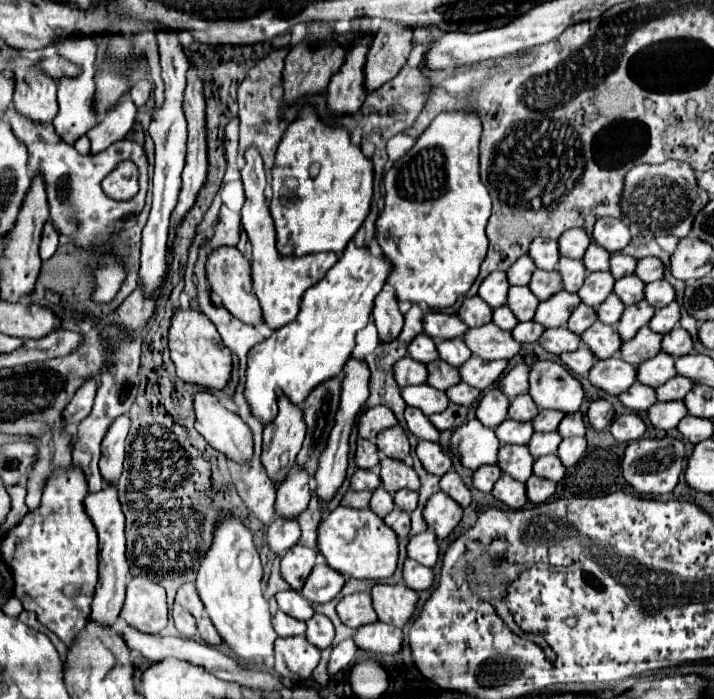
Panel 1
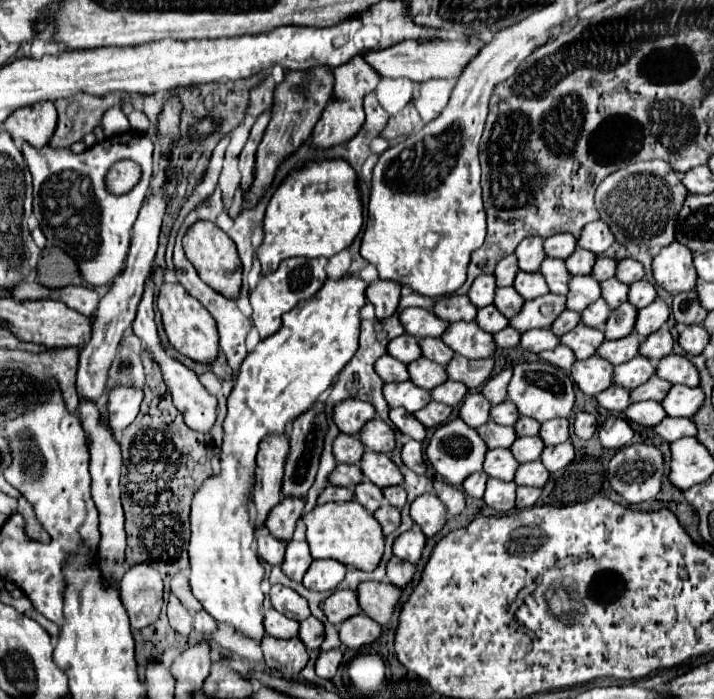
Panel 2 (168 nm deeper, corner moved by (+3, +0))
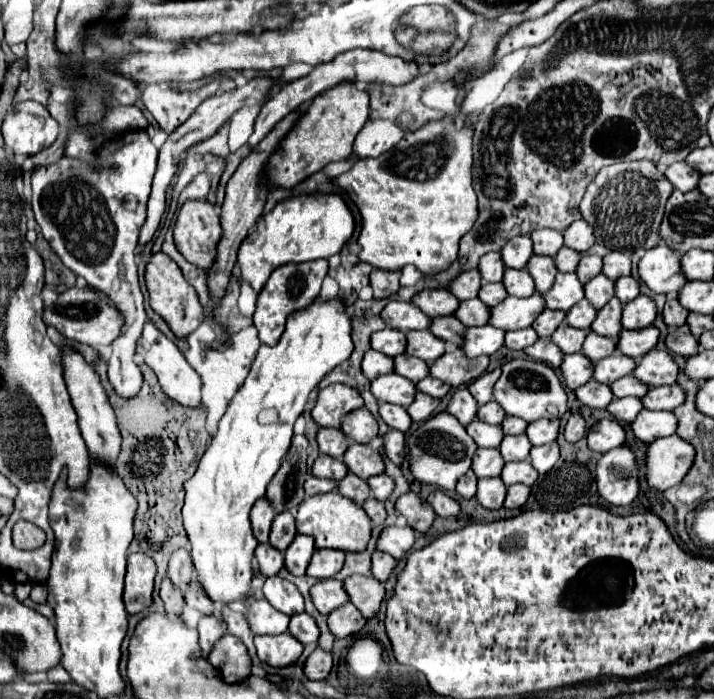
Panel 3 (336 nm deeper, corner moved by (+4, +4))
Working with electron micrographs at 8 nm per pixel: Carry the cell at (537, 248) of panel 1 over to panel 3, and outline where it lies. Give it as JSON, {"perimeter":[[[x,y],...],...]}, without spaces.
{"perimeter":[[[520,235],[520,237],[512,237],[500,251],[502,261],[506,267],[512,269],[524,269],[526,261],[532,257],[532,245],[530,245],[530,237],[528,235]]]}

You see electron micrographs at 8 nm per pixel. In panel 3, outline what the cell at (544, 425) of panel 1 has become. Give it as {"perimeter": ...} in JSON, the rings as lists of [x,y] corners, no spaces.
{"perimeter":[[[506,417],[504,421],[502,421],[502,431],[504,431],[504,435],[520,435],[520,433],[524,433],[526,431],[526,421],[522,421],[522,419],[518,419],[518,417]]]}

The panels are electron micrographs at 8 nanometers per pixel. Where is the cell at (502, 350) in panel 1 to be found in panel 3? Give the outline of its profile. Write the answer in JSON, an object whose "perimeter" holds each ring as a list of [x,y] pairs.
{"perimeter":[[[446,315],[446,317],[434,317],[430,321],[430,327],[428,327],[436,337],[440,337],[442,341],[448,341],[448,343],[454,343],[454,345],[460,345],[462,343],[462,333],[466,327],[460,325],[460,321],[454,317],[454,315]]]}

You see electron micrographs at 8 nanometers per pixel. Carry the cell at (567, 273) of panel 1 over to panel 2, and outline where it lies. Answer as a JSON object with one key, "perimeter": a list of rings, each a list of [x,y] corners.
{"perimeter":[[[547,257],[543,261],[543,265],[541,265],[539,271],[545,275],[545,281],[547,281],[551,293],[567,295],[571,275],[567,273],[567,267],[565,267],[563,259],[551,259],[551,257]]]}

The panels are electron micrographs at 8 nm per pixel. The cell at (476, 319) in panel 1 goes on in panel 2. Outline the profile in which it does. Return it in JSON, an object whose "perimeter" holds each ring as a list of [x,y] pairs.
{"perimeter":[[[449,295],[445,299],[441,299],[435,307],[433,313],[437,313],[437,317],[455,323],[455,321],[475,321],[477,317],[477,307],[471,305],[467,295]]]}

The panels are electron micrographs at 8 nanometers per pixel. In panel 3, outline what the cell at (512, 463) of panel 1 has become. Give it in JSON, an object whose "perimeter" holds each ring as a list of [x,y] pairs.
{"perimeter":[[[478,449],[472,457],[472,471],[478,479],[482,477],[500,477],[504,461],[498,449]]]}

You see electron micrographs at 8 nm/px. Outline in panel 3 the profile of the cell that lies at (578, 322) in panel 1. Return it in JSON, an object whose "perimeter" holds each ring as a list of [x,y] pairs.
{"perimeter":[[[544,309],[536,321],[534,321],[534,331],[538,333],[538,337],[550,337],[554,333],[554,329],[564,321],[566,313],[564,311],[552,311],[552,309]]]}

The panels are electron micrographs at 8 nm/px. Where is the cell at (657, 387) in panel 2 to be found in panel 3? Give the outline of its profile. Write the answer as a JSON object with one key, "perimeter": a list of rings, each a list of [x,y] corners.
{"perimeter":[[[626,375],[626,377],[618,379],[618,381],[614,381],[614,383],[610,385],[610,389],[612,389],[614,397],[628,397],[628,395],[642,397],[642,393],[646,393],[648,385],[642,385],[640,381],[634,381],[634,377]]]}

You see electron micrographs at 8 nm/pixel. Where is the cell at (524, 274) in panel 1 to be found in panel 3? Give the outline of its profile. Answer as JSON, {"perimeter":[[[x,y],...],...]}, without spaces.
{"perimeter":[[[486,253],[484,257],[480,257],[478,261],[478,271],[484,283],[496,283],[502,281],[502,273],[504,273],[504,261],[500,257],[500,253]]]}

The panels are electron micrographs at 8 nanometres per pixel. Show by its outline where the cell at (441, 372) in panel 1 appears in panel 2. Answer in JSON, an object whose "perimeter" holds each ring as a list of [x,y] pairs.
{"perimeter":[[[425,357],[409,363],[407,369],[409,369],[411,381],[413,381],[417,387],[427,389],[427,391],[431,391],[431,389],[435,389],[437,385],[441,385],[441,383],[447,381],[447,371],[445,371],[445,367],[439,365],[439,363],[435,363],[435,361],[429,361],[429,359],[425,359]]]}

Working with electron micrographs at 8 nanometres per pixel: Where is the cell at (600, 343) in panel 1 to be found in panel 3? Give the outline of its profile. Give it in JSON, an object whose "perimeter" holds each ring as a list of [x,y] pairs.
{"perimeter":[[[566,323],[558,325],[558,329],[552,333],[552,343],[560,347],[562,353],[578,353],[582,351],[582,341],[586,339],[586,329],[574,329]]]}

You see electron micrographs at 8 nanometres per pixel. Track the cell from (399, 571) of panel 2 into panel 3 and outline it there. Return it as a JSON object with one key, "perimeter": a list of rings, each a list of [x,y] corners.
{"perimeter":[[[374,551],[374,553],[372,553],[372,575],[374,575],[378,581],[384,583],[384,581],[390,577],[394,565],[396,565],[396,561],[394,561],[390,555],[386,555],[386,553],[382,553],[382,551]]]}

